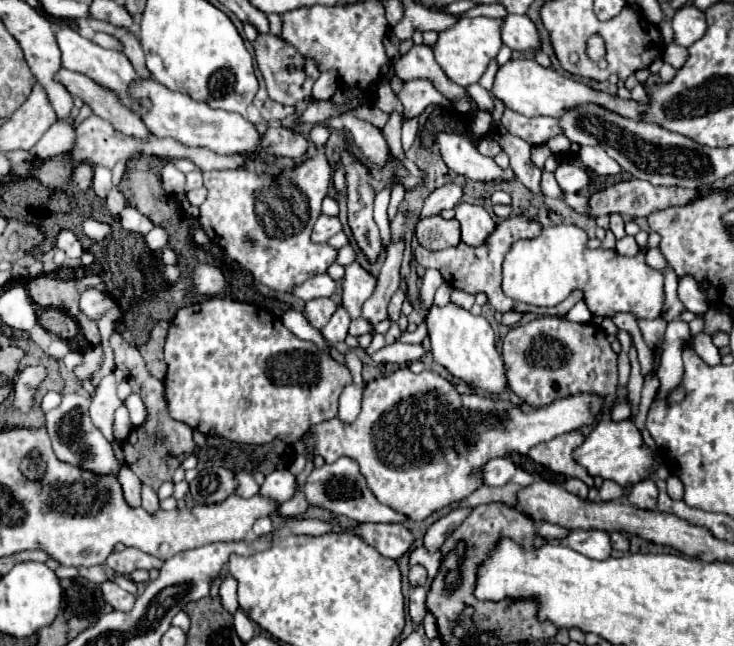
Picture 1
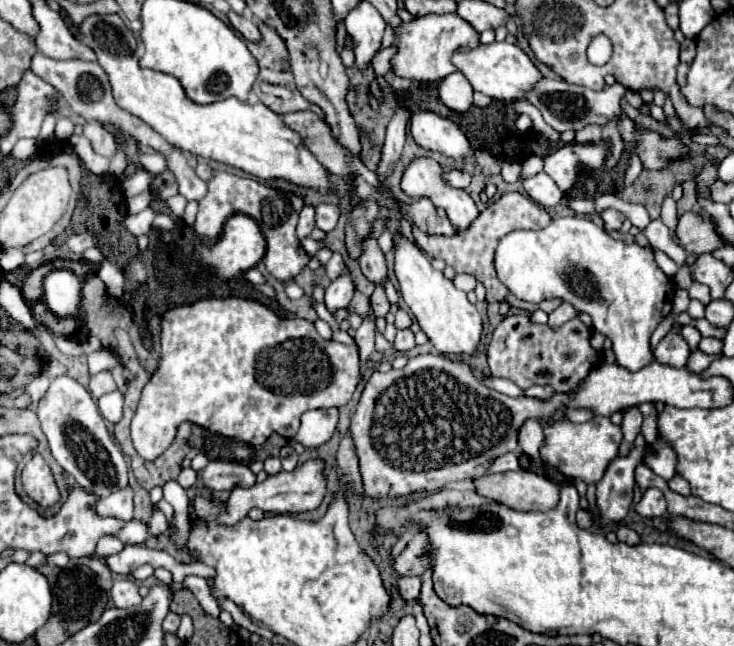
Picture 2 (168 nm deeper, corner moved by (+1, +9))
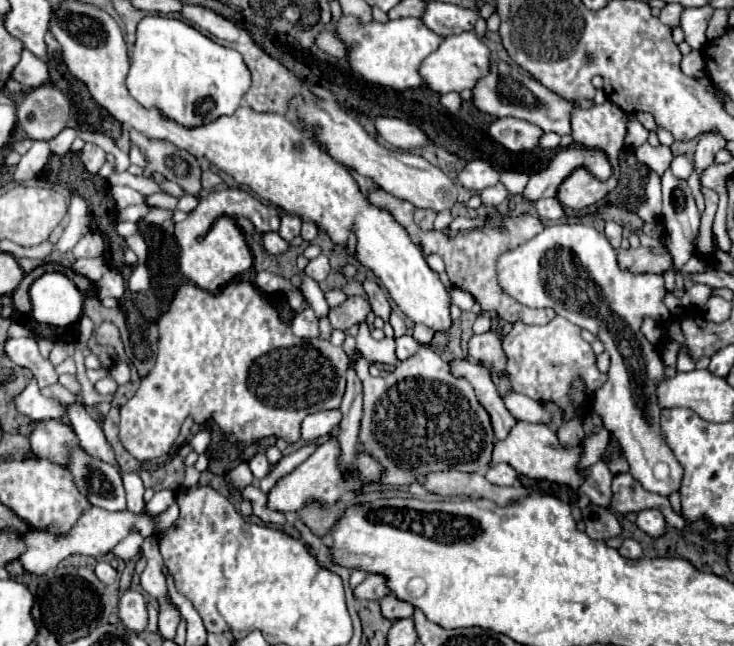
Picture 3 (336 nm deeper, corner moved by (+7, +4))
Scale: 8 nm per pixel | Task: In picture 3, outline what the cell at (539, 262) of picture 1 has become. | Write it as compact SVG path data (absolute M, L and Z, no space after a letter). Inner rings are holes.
M553 224L547 226L541 234L535 238L527 240L525 244L517 246L515 250L507 250L497 258L497 276L499 276L499 286L517 302L529 306L529 308L553 308L559 316L571 320L573 324L587 328L593 332L595 338L599 338L605 344L605 350L611 356L611 368L607 372L607 382L595 390L591 408L597 412L603 420L603 426L617 436L617 440L623 446L625 458L629 462L629 472L631 476L641 482L645 490L651 490L655 494L669 496L671 492L679 490L683 468L665 444L659 428L659 414L661 408L657 404L657 394L655 394L655 384L663 376L663 360L653 344L647 342L647 338L641 334L641 322L645 316L655 318L655 320L667 320L669 310L663 302L667 290L663 284L661 274L635 274L629 272L627 268L619 266L617 252L615 248L607 242L605 234L597 232L593 226L587 224ZM563 248L567 248L577 262L581 264L583 270L563 270ZM657 462L667 462L669 464L669 478L657 480L653 476L653 466Z

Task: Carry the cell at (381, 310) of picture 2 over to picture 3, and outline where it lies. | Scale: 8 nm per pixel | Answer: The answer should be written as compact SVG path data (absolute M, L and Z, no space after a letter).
M351 296L345 304L341 304L339 308L329 312L329 322L333 324L333 328L345 332L353 324L363 322L369 312L371 312L371 304L367 302L367 298Z

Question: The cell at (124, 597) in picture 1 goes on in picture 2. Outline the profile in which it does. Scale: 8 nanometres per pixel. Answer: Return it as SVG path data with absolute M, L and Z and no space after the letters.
M115 579L113 589L111 589L111 597L113 597L113 603L117 609L135 607L141 603L139 585L131 579Z

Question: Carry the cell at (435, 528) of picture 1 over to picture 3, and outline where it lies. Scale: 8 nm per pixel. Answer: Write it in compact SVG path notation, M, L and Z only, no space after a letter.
M369 574L357 588L355 588L355 598L365 598L365 600L381 600L387 596L391 590L387 590L387 578L383 574Z

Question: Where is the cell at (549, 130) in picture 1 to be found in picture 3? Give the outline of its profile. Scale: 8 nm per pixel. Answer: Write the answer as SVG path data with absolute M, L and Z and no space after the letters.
M499 118L489 126L489 134L507 150L523 152L537 146L541 128L517 118Z

